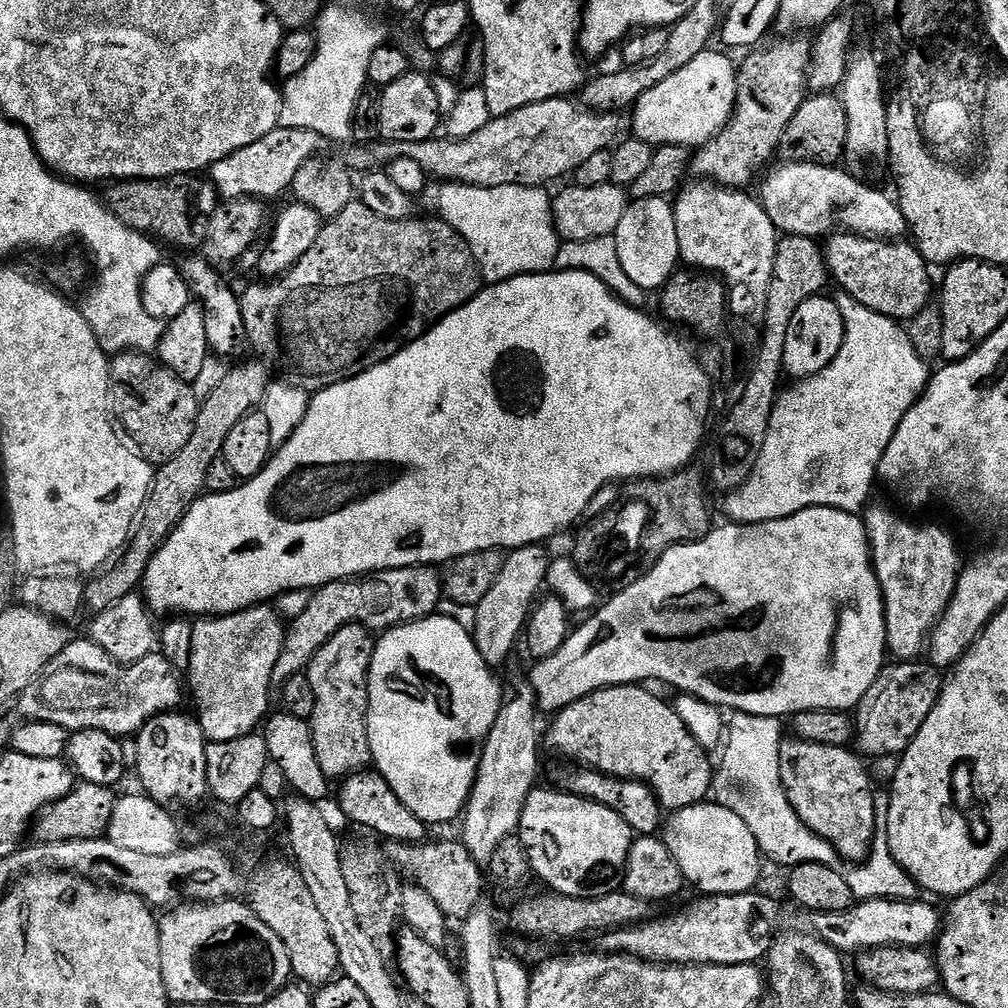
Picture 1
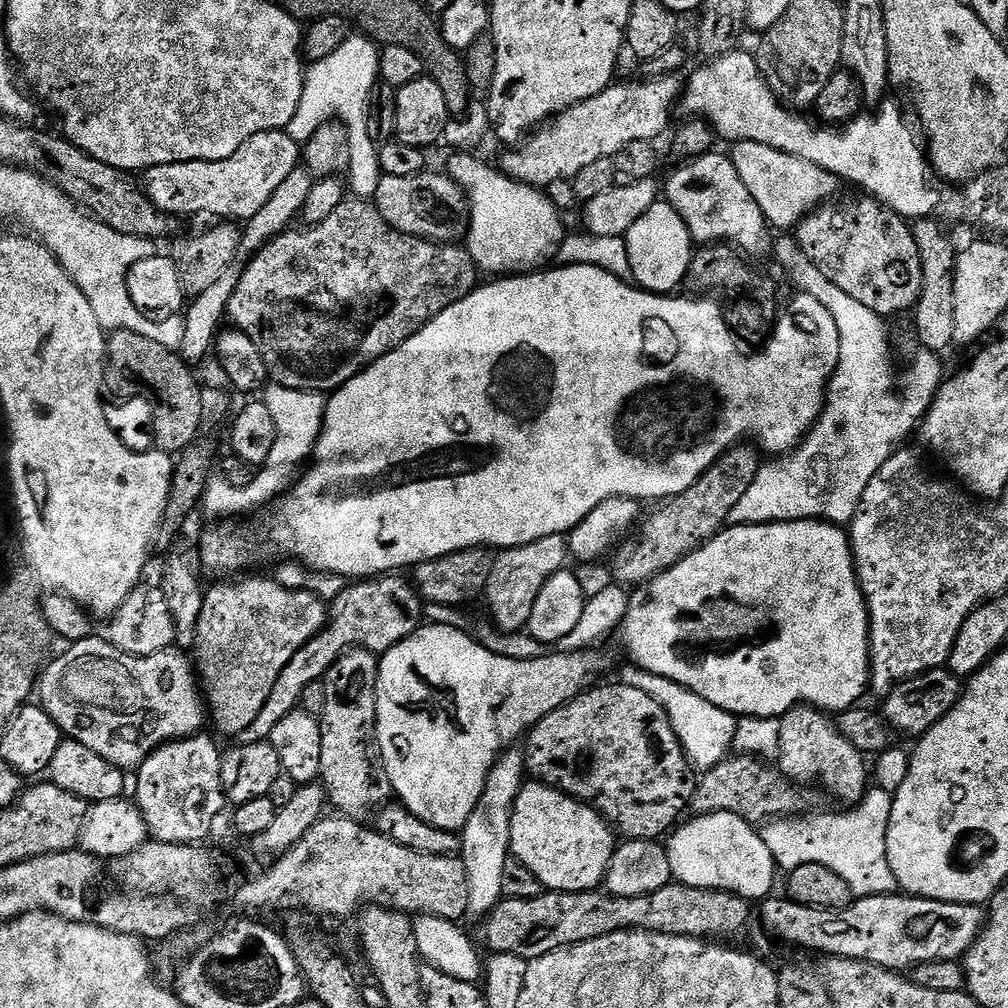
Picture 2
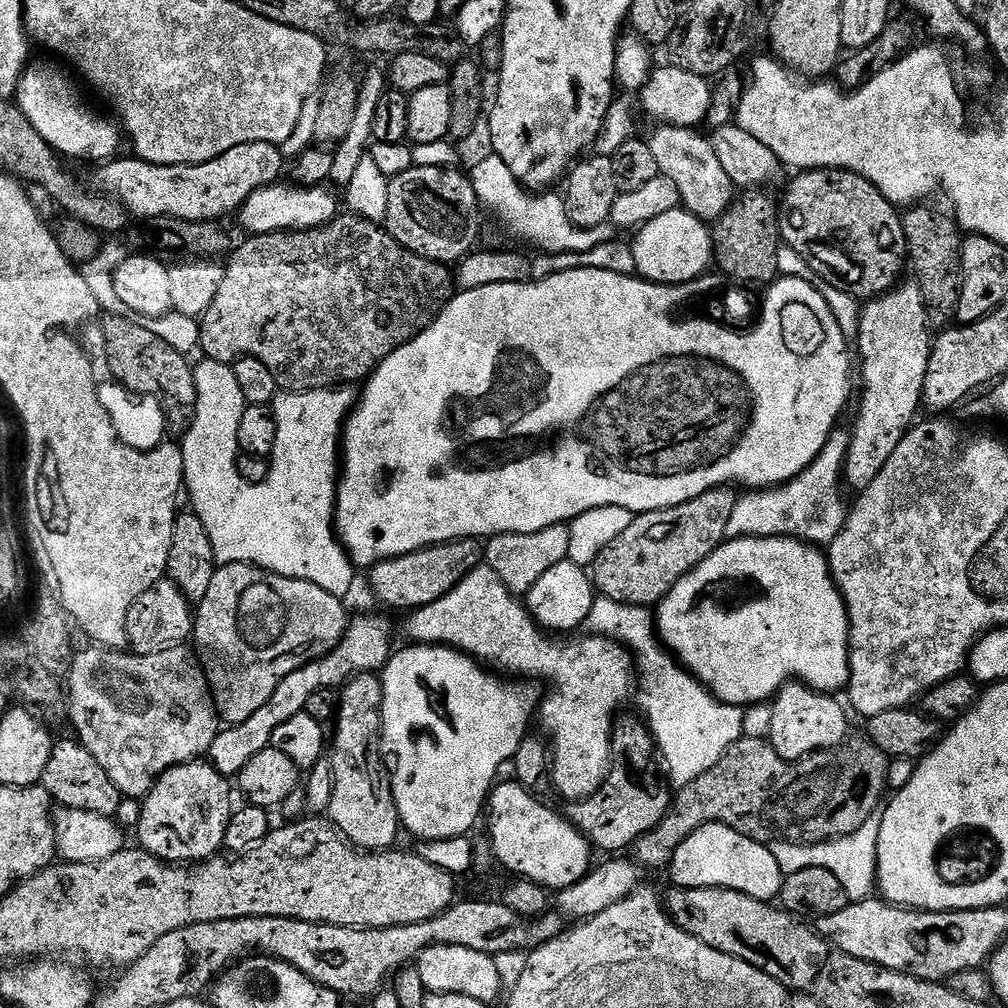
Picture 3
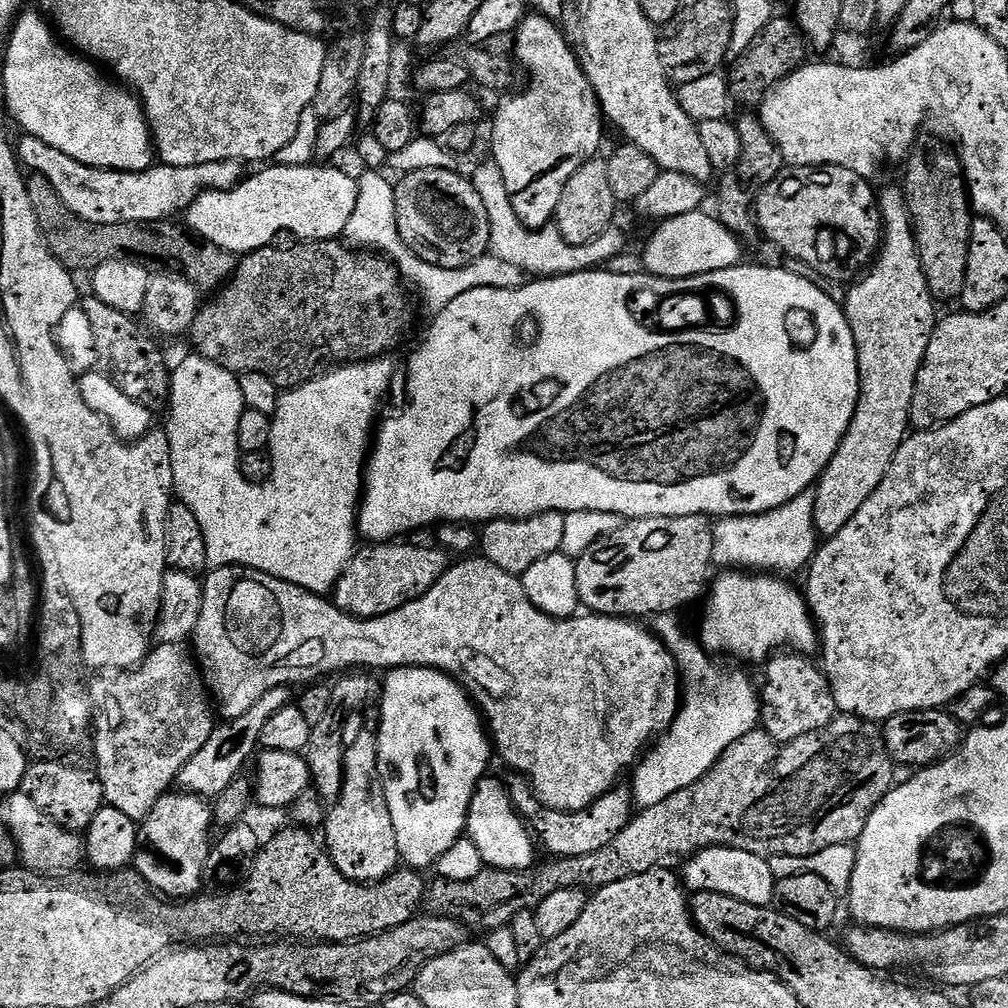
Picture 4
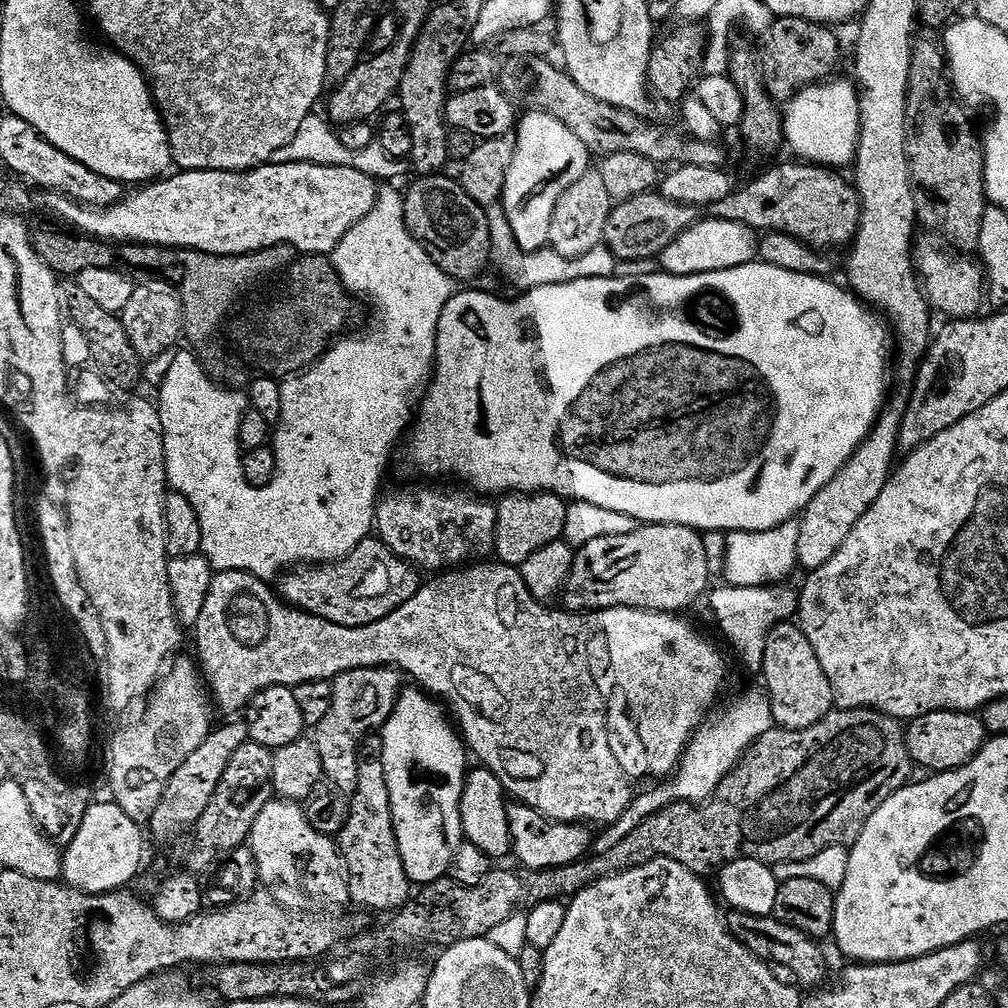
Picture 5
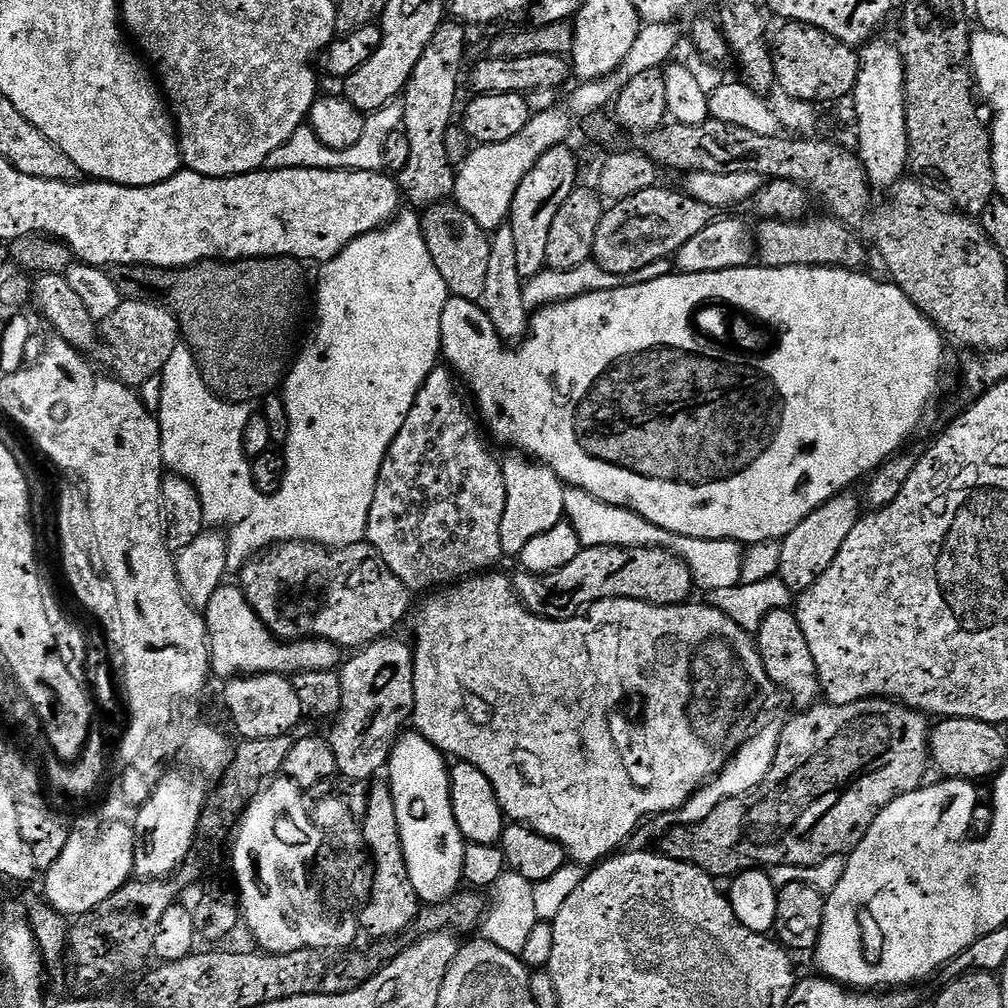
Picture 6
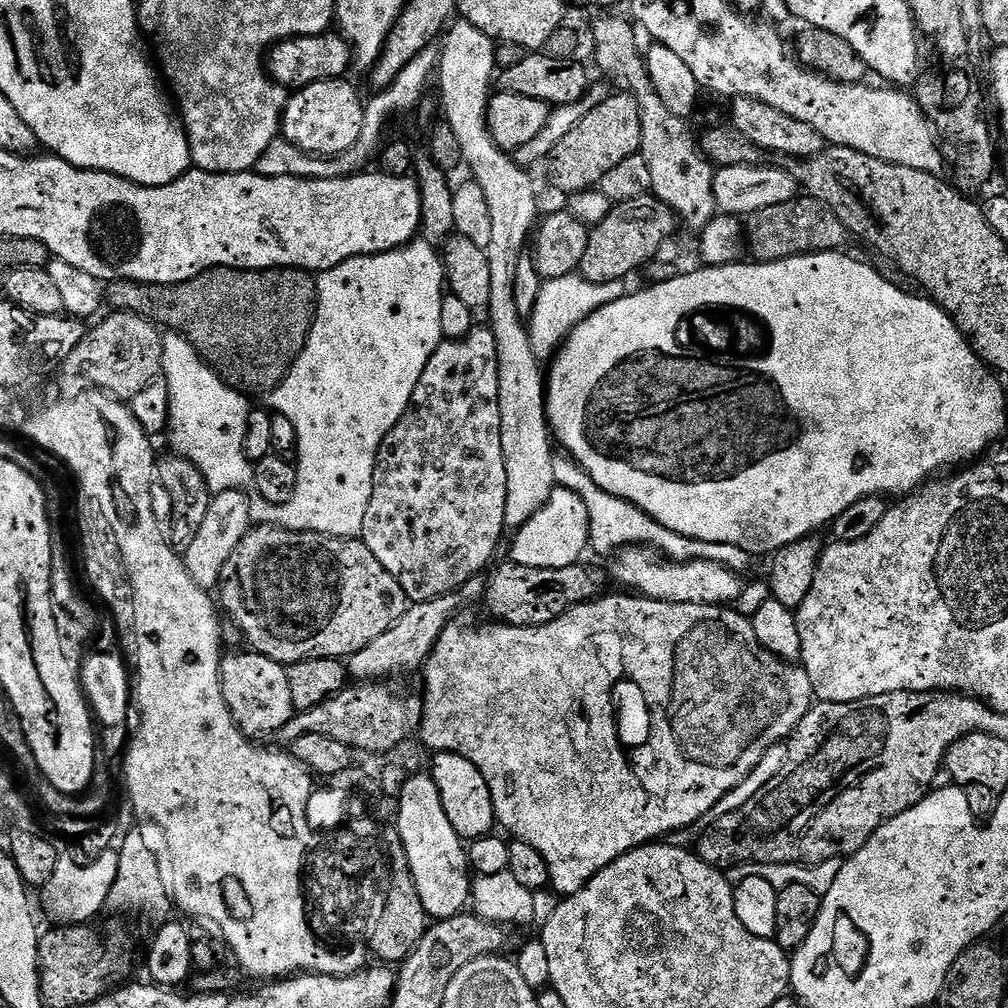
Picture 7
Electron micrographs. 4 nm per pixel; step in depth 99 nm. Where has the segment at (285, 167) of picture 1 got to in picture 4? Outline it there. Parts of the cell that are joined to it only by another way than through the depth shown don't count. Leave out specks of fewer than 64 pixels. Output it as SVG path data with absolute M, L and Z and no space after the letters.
M21 135L19 144L18 140L18 159L29 173L47 178L50 184L54 186L54 190L58 190L58 198L62 198L62 202L66 202L66 206L70 206L70 210L74 210L74 214L78 214L78 218L86 218L86 222L94 222L95 224L155 224L157 222L167 221L169 218L176 218L176 215L187 213L188 208L196 201L204 192L224 192L228 188L235 188L241 180L245 179L245 165L238 160L223 160L222 162L206 162L202 166L170 166L169 164L160 162L151 168L142 170L141 172L119 172L113 168L95 168L94 166L86 166L82 162L78 162L74 158L70 158L70 154L62 154L62 150L54 150L54 146L50 146L50 142L42 142L42 138L34 138L33 136Z

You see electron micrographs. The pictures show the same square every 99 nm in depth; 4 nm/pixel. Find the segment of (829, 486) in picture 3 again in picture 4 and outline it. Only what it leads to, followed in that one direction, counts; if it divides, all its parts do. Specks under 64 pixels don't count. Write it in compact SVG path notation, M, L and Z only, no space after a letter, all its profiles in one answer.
M811 491L798 494L786 506L760 516L726 516L714 524L712 563L720 570L755 570L760 574L803 573L811 564L818 547L814 504Z

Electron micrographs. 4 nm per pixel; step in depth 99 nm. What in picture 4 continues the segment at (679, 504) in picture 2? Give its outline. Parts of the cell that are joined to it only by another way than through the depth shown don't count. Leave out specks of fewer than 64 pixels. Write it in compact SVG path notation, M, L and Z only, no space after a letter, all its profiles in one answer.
M641 516L639 518L629 519L621 528L614 530L614 534L603 536L598 542L594 542L594 546L590 546L590 550L586 550L586 554L582 554L576 560L578 594L580 595L581 605L583 605L589 613L597 616L618 616L621 618L644 618L640 616L651 618L663 612L679 613L681 610L684 610L680 608L686 607L687 604L694 603L696 599L699 601L701 597L705 595L706 589L710 584L710 577L714 572L714 565L712 563L713 554L714 524L707 516Z

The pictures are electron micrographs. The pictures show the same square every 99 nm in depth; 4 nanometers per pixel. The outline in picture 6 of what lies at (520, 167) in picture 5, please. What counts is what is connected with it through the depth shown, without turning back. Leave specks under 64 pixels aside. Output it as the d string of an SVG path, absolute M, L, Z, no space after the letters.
M568 146L552 148L548 153L542 154L541 160L522 178L521 185L514 194L510 227L514 234L518 274L525 281L548 268L546 245L550 243L550 226L554 222L554 214L558 214L562 202L570 198L577 186L576 156Z

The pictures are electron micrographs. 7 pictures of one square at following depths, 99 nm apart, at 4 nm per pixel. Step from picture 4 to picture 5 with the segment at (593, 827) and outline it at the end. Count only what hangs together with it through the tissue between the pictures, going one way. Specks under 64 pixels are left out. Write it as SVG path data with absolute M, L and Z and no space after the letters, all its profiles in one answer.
M528 802L509 803L508 829L512 834L511 855L516 856L517 862L520 863L517 865L521 869L529 872L570 866L574 862L585 859L594 844L594 832L591 827L548 820L541 812L534 810L531 803Z

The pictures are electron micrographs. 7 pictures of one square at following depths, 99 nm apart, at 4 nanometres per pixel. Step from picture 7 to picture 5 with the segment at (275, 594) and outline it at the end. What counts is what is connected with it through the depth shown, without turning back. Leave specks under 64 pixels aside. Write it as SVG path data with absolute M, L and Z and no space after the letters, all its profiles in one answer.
M369 538L363 540L343 560L337 560L331 564L297 566L285 571L278 580L278 595L284 603L291 604L294 608L302 608L305 612L314 614L318 618L326 618L338 626L361 628L394 614L394 610L398 610L398 606L410 602L410 598L414 598L414 594L422 587L420 576L421 573L417 569L407 564L405 560L399 560L380 539Z

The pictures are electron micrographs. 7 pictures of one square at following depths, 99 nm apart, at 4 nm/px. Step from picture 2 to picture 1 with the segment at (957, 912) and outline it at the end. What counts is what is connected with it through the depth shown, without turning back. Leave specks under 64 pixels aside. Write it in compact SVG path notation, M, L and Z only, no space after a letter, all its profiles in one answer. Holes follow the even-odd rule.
M760 890L734 894L733 896L709 896L696 898L693 904L685 906L681 912L669 916L649 918L631 928L617 928L599 937L599 951L604 954L634 956L637 960L649 960L652 964L713 964L714 966L742 966L756 964L767 957L772 942L778 935L780 908L772 896L763 896ZM919 899L914 900L865 900L853 903L851 908L841 912L808 912L808 924L811 935L841 954L859 954L870 948L924 948L931 945L939 937L942 927L942 912L932 904L920 904Z

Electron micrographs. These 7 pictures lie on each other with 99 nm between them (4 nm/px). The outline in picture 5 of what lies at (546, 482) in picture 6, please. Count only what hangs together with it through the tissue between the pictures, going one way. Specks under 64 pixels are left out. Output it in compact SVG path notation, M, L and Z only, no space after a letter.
M538 492L535 494L508 494L503 497L504 501L496 504L496 551L495 559L501 564L510 564L519 566L530 558L542 546L550 546L556 540L564 535L566 526L566 514L568 513L568 504L563 496L555 496L553 492Z

